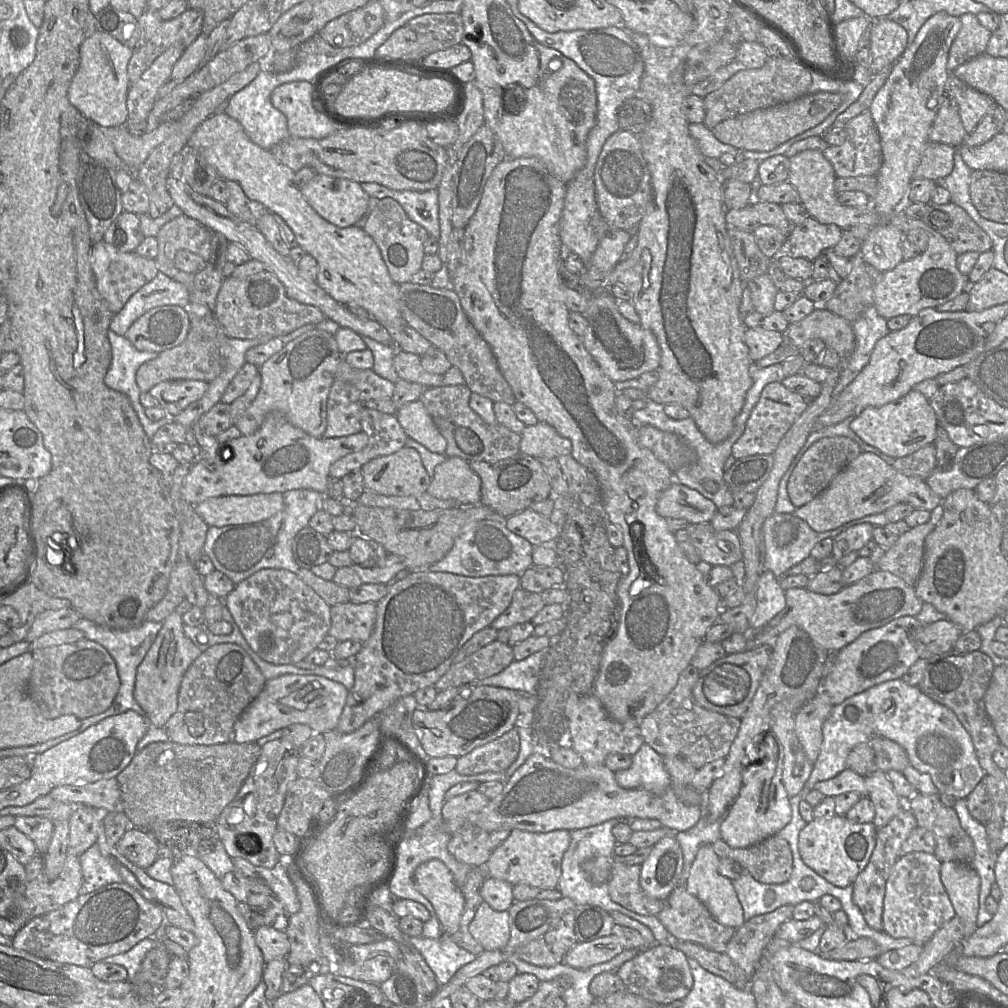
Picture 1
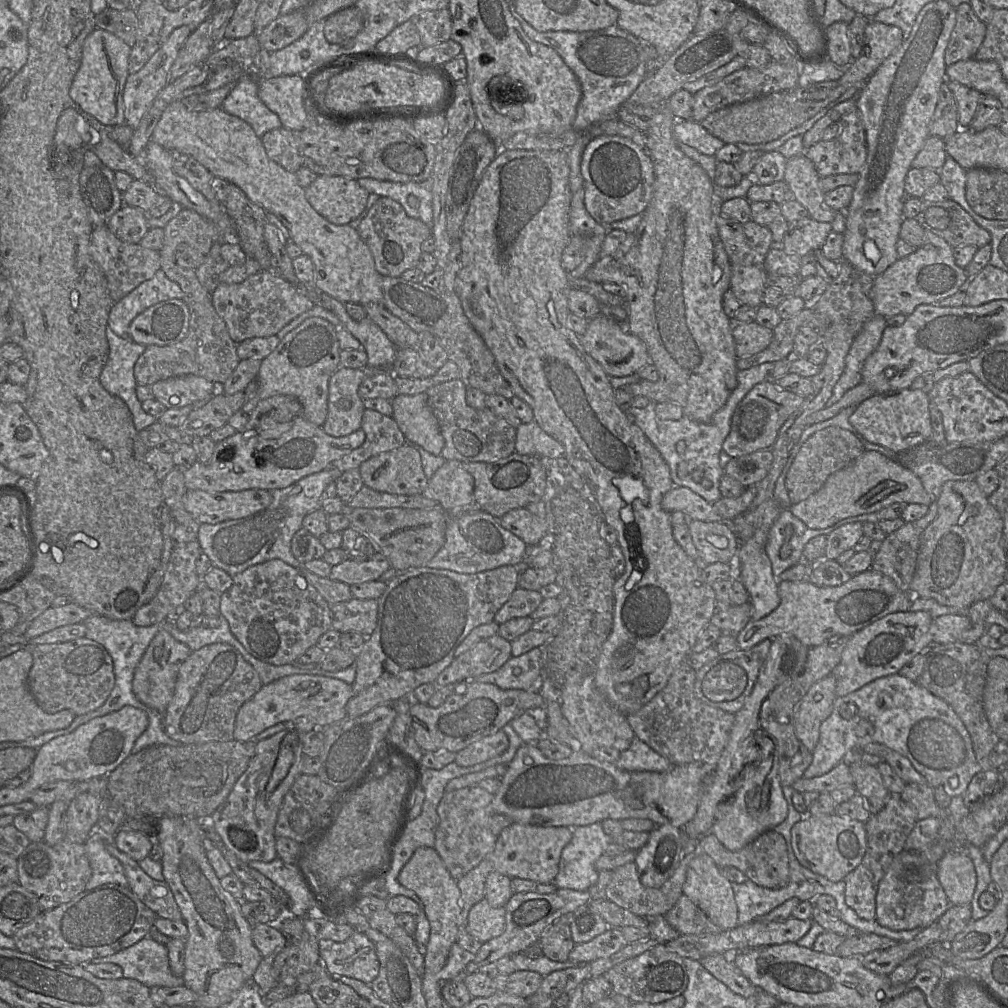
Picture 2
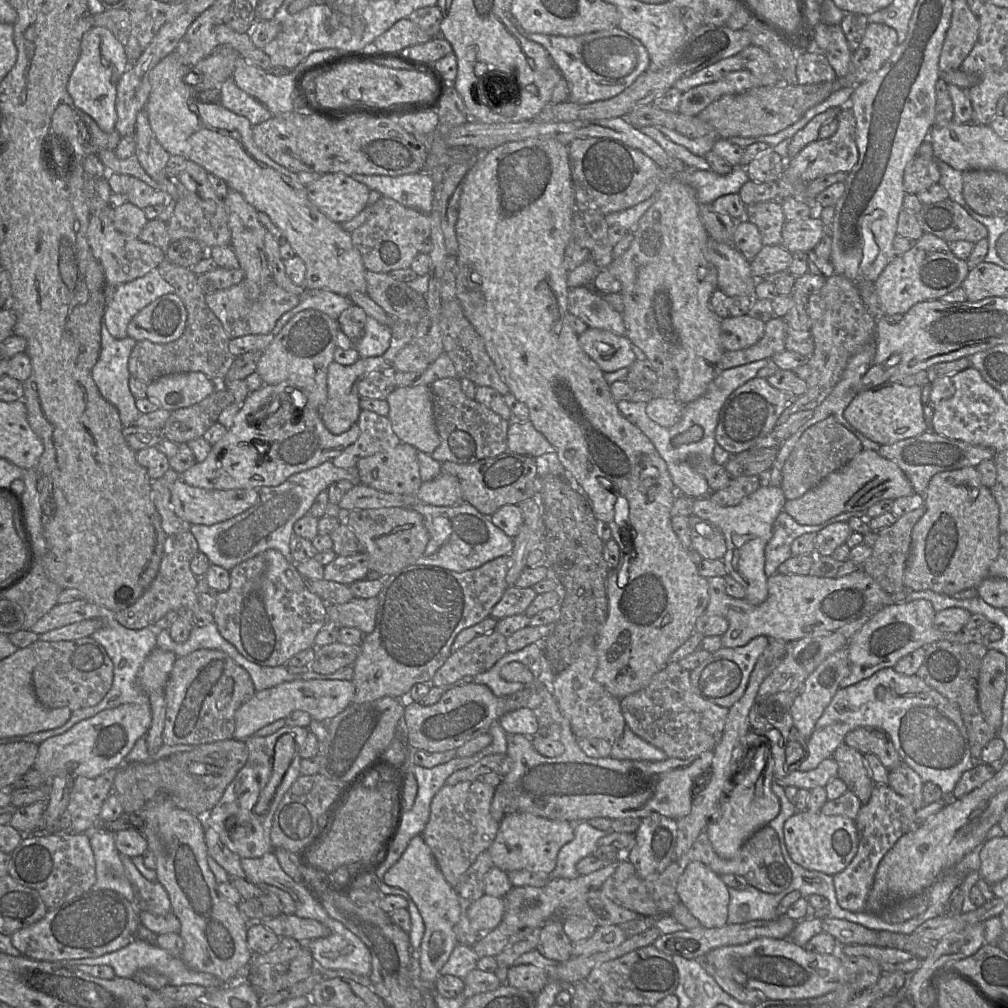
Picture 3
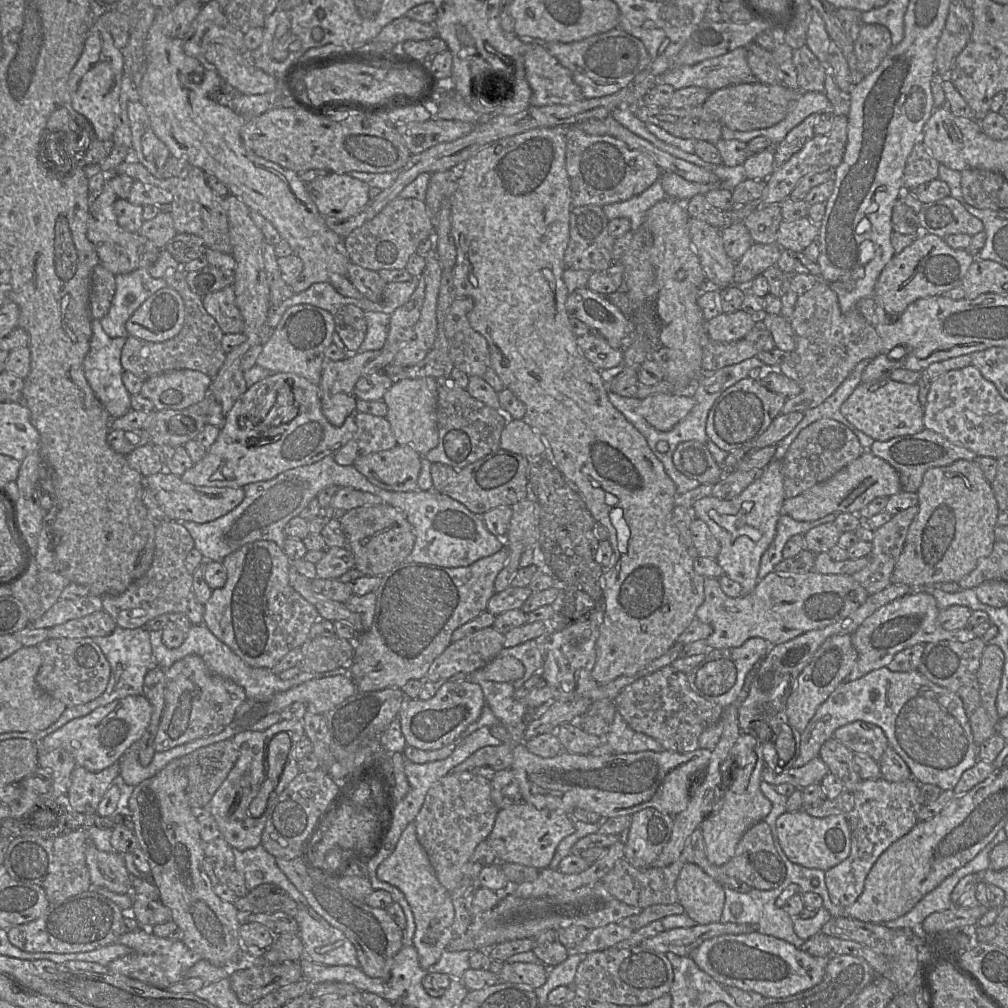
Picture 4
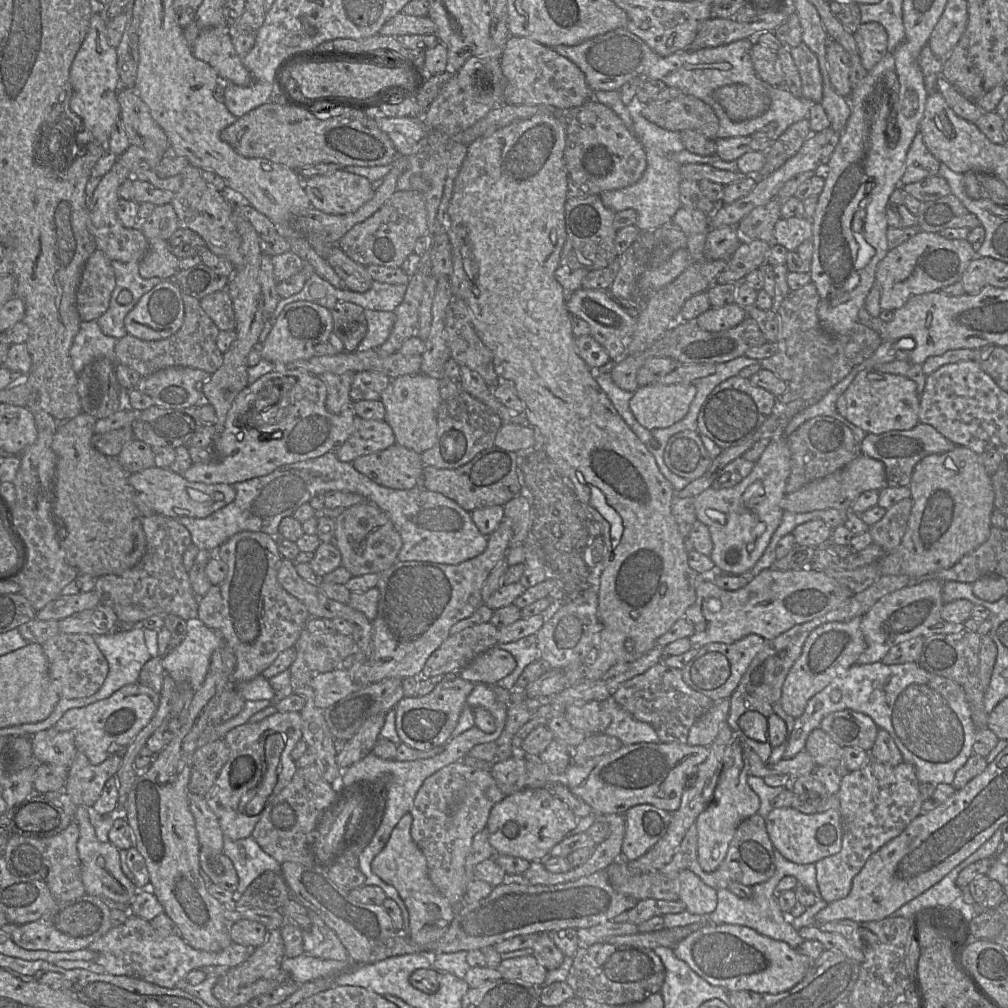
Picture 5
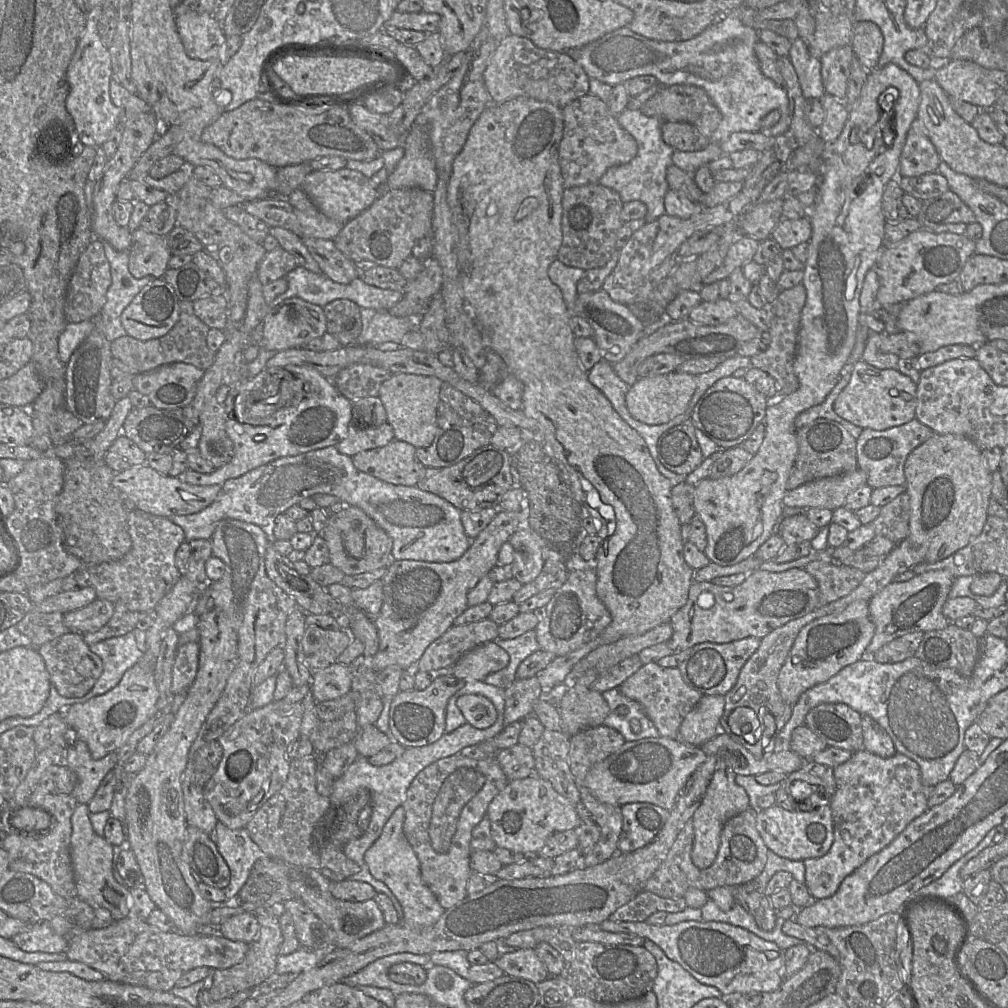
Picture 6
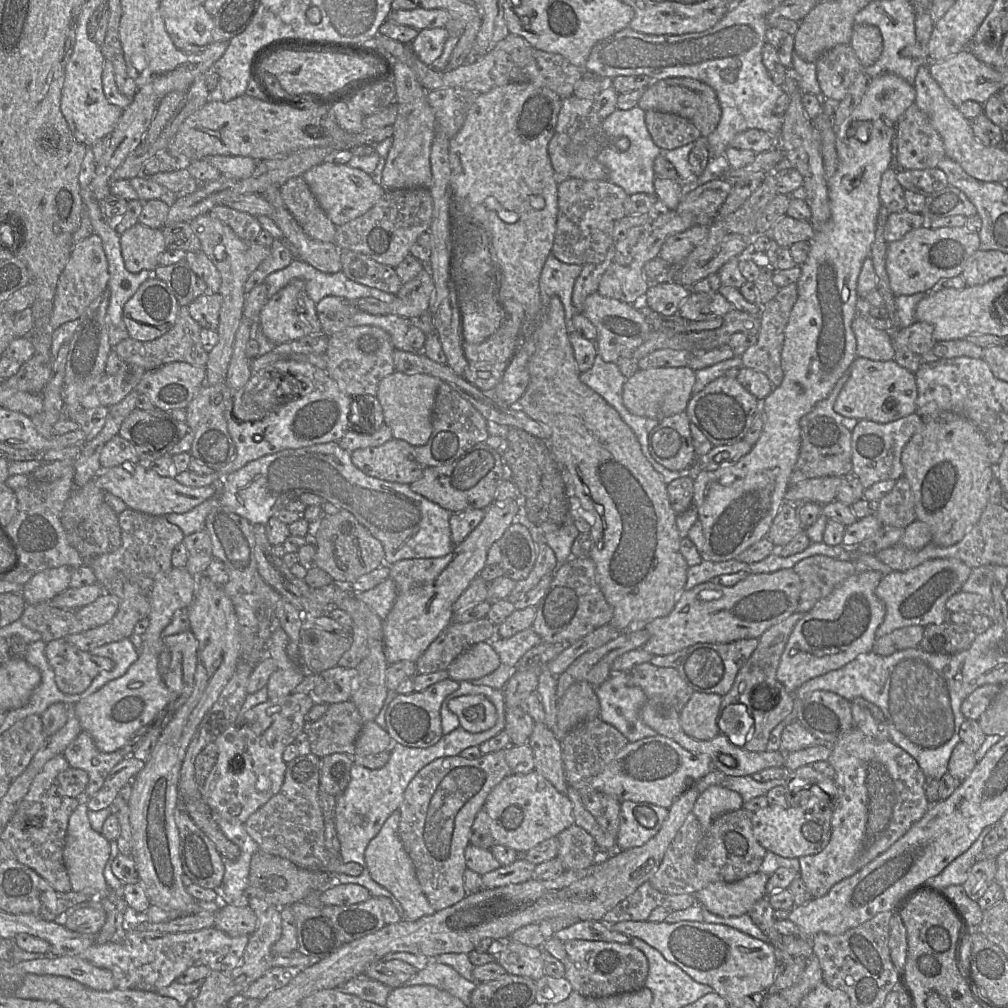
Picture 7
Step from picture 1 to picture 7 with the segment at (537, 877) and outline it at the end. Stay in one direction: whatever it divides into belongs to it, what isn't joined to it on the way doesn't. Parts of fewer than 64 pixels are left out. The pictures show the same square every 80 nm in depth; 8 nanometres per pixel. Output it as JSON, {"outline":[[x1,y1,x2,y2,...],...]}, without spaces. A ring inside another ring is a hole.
{"outline":[[535,770,528,774,510,773,490,792,484,809,490,818,495,843,515,849,520,854,556,837,574,824,572,802]]}

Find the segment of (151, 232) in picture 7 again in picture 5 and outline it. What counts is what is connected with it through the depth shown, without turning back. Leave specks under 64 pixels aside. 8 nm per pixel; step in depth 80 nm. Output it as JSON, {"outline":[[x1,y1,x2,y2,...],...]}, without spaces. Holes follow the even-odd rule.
{"outline":[[152,238,148,242,148,252,139,262,139,275,144,279,153,277,162,280,173,279,180,270,179,259,168,250,165,240]]}

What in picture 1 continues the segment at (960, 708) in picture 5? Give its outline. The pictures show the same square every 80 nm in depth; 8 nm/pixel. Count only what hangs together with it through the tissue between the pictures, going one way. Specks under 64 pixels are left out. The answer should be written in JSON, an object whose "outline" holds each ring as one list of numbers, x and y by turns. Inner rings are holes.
{"outline":[[901,678,889,680,855,694,842,703,833,706,830,715,822,726,823,742,816,762,813,764,810,777,805,784,804,791,814,790,816,783,829,780,847,768,847,757,850,751,857,745,869,743,877,736,888,738,898,743,906,752,910,765,930,776,939,793,951,795,956,799,965,799,976,787,986,773,981,768,970,735,965,730,956,714,948,707,939,704,924,694,918,686,911,686],[847,706,857,708,857,719,847,719,844,710],[943,773,950,773,951,777,963,782,961,789,955,789,951,784,944,784,940,780]]}

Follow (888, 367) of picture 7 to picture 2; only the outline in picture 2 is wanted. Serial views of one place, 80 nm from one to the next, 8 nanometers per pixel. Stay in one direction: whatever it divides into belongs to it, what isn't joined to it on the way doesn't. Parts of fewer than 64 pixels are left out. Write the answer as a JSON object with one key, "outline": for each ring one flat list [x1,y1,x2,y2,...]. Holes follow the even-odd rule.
{"outline":[[907,388,885,395,874,394,856,406,849,422,866,440,896,454,930,440,932,434,928,394,919,389]]}

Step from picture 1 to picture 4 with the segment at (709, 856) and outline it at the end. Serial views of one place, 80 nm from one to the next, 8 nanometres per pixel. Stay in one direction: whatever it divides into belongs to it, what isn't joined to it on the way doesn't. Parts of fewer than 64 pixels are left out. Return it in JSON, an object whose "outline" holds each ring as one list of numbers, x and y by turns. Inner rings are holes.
{"outline":[[686,864,676,880,678,903,697,924,720,921,725,903,725,887,698,865]]}

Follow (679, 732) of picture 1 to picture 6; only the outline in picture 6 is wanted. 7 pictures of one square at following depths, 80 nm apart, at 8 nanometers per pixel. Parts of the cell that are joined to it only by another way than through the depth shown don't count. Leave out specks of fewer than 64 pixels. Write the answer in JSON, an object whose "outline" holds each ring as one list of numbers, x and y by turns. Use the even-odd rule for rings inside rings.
{"outline":[[657,662,643,664,619,686,619,689,624,696,642,706,660,736,670,739,679,739,683,719,696,707,703,696,685,683,678,667,662,667]]}

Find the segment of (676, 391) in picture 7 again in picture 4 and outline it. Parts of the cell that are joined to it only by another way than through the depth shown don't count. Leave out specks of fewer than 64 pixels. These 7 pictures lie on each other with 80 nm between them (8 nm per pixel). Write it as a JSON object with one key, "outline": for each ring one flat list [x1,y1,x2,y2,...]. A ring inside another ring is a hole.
{"outline":[[689,392,652,394,641,400,637,413,655,429,669,431,689,414,693,405]]}

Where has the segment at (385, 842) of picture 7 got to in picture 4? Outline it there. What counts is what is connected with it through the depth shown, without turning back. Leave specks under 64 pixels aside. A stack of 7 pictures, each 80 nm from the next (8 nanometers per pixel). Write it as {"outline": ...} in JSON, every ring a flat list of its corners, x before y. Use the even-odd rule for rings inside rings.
{"outline":[[414,822,404,829,394,851,378,866,376,874,380,880,397,887,405,895,416,925,412,946,418,952,422,969,429,971,454,938,455,909,451,893,437,879,428,855,417,839]]}

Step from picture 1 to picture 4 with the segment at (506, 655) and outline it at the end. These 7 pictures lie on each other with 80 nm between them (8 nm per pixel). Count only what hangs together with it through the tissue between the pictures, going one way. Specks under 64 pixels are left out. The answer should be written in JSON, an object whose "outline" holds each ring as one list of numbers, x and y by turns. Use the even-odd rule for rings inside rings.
{"outline":[[487,627,451,642,432,662,425,680,434,682,458,673,477,671,500,654,503,641,503,634,494,627]]}

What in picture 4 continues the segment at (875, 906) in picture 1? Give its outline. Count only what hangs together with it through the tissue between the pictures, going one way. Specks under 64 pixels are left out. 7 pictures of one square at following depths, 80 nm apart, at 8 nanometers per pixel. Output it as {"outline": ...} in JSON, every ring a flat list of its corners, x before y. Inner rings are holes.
{"outline":[[882,777,862,779,852,796,854,805,846,815,851,834,850,854,841,863,825,871,830,899,839,907,848,907,858,899,873,864,892,843,914,827,921,808,919,783,913,778,901,782,890,782]]}

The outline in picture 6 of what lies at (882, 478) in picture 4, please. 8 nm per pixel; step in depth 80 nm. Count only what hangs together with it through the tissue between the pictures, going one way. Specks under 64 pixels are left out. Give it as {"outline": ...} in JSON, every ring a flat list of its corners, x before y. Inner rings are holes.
{"outline":[[857,468,844,474,807,482,793,490,787,490,784,507,825,508,835,510,843,507,846,497,861,486,867,485,866,473]]}

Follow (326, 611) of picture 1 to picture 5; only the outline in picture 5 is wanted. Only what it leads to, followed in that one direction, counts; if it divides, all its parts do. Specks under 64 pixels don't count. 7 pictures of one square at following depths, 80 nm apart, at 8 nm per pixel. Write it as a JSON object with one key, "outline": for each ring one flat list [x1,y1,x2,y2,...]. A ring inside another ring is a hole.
{"outline":[[242,531,221,544,214,555,227,565,227,574,219,585,211,585,208,592,198,597,198,620,217,632,231,647,236,658,232,674,233,684,245,682,260,675,278,655,295,647,311,617,306,606,290,595,279,583,277,574,282,561,277,538,263,532]]}

